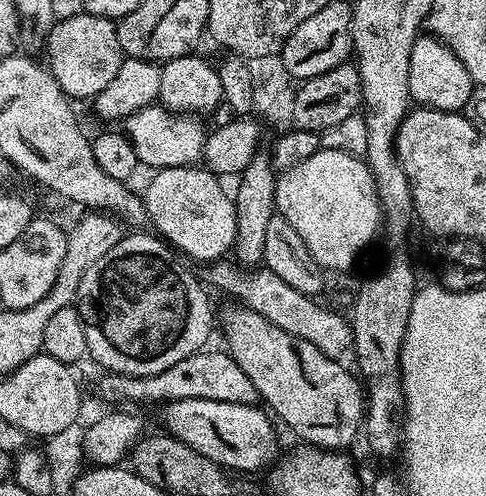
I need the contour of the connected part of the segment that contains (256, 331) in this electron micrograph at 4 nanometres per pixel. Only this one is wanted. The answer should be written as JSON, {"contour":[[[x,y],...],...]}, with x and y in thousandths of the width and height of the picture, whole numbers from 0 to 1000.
{"contour":[[[510,619],[488,621],[469,625],[465,641],[459,647],[455,641],[453,647],[453,663],[457,655],[459,667],[465,669],[467,698],[463,696],[463,702],[469,706],[473,722],[486,732],[494,732],[502,756],[510,756],[510,764],[519,764],[533,802],[541,810],[547,806],[545,823],[574,851],[580,847],[621,887],[615,891],[628,893],[632,899],[681,909],[718,907],[718,897],[735,881],[739,887],[741,867],[749,857],[749,784],[739,762],[726,750],[720,754],[704,738],[702,726],[667,716],[667,708],[650,708],[650,700],[642,700],[642,692],[626,692],[617,683],[593,675],[593,667],[568,659],[568,651],[551,651],[551,643],[543,643],[543,635],[527,635],[527,627],[519,627]]]}

